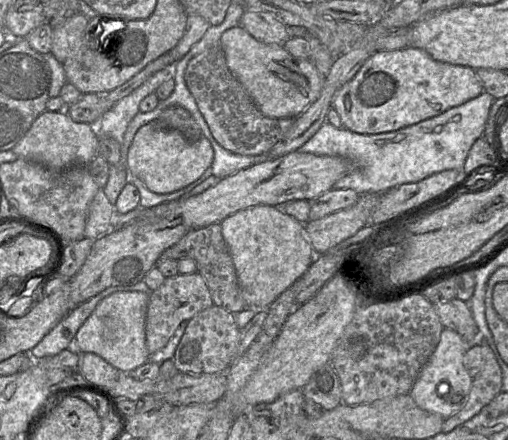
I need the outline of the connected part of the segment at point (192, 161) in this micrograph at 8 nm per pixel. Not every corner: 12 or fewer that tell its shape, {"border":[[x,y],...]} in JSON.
{"border":[[155,125],[136,132],[127,171],[167,194],[213,162],[205,137]]}

